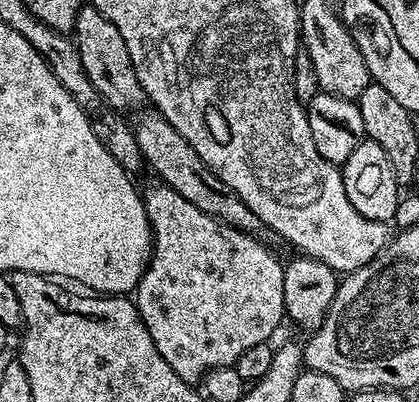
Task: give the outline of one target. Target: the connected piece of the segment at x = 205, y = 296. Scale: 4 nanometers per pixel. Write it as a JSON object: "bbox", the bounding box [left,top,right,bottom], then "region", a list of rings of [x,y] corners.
{"bbox":[133,183,285,383],"region":[[[154,183],[146,190],[142,190],[141,196],[143,198],[143,206],[147,212],[147,217],[151,221],[151,261],[147,264],[147,269],[143,273],[143,277],[139,280],[139,285],[135,288],[133,294],[133,300],[135,306],[139,309],[139,314],[141,319],[145,323],[145,327],[149,331],[149,339],[153,339],[153,343],[157,343],[157,351],[161,351],[161,359],[165,359],[165,363],[169,363],[169,367],[173,367],[173,371],[177,371],[177,375],[182,381],[188,383],[195,383],[200,380],[206,374],[209,369],[225,369],[231,366],[234,366],[237,359],[241,359],[241,355],[245,355],[245,351],[249,351],[249,347],[253,347],[257,343],[268,343],[272,340],[271,336],[279,329],[279,324],[284,324],[285,314],[283,312],[283,267],[284,262],[279,261],[279,257],[266,245],[263,241],[258,241],[260,238],[258,236],[252,235],[250,233],[243,233],[240,229],[234,229],[233,226],[227,225],[224,221],[218,221],[213,219],[213,215],[205,215],[205,211],[200,211],[198,207],[193,207],[193,203],[189,203],[189,199],[184,199],[181,195],[177,195],[177,191],[173,191],[169,186],[162,183]]]}

